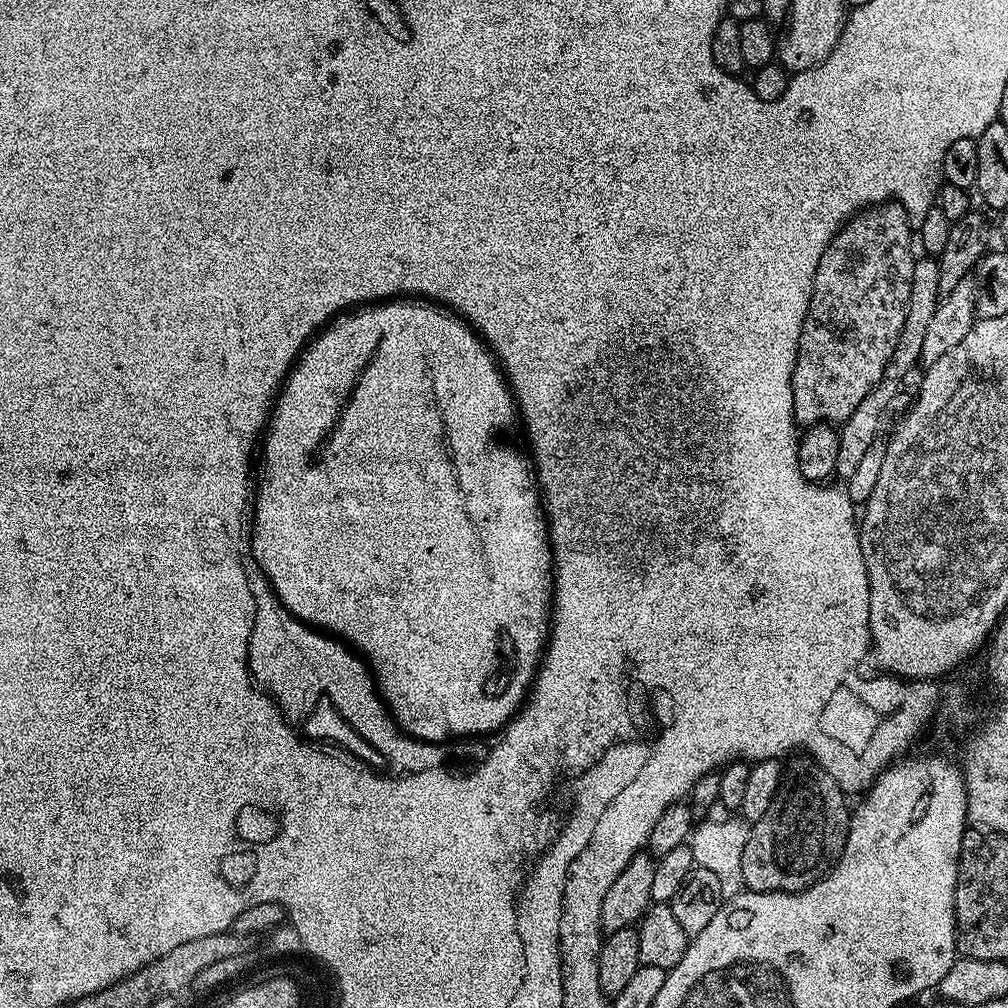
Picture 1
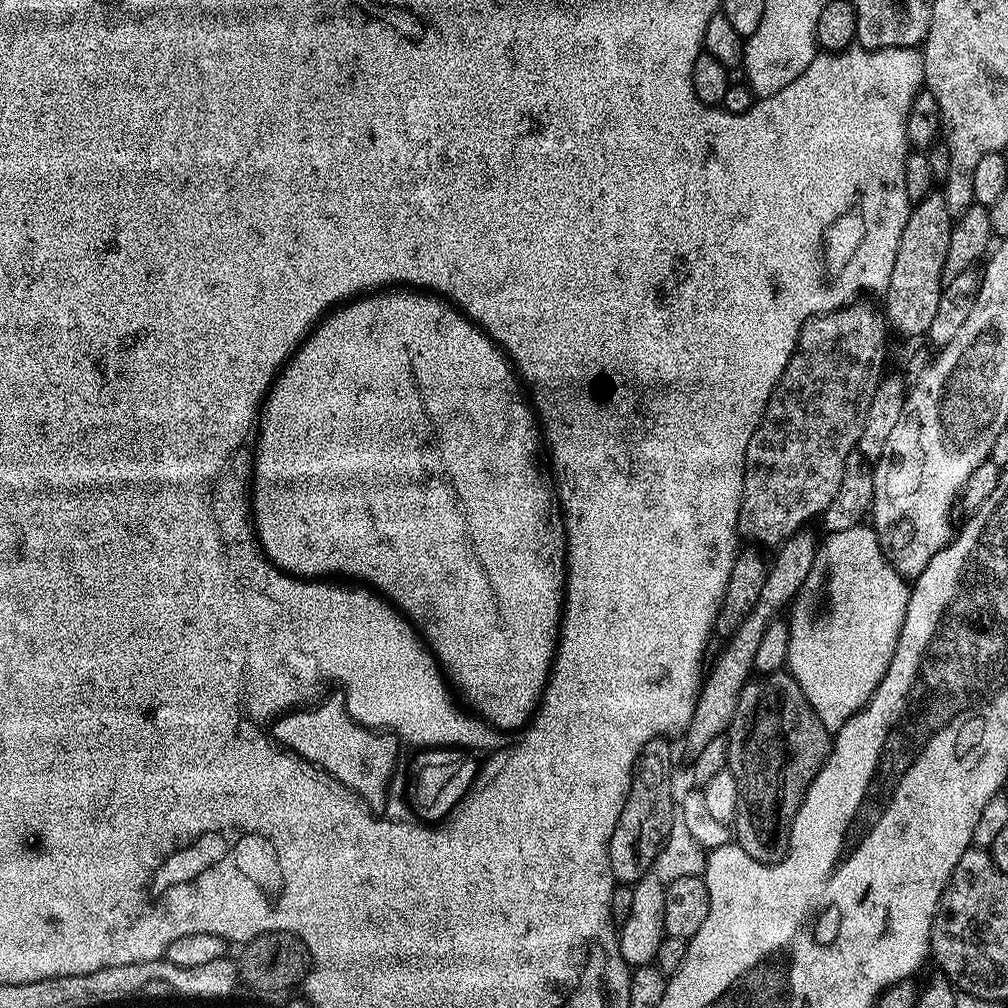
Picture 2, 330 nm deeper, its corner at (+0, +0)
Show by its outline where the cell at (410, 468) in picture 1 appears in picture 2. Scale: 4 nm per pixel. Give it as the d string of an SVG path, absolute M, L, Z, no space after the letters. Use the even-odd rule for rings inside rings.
M376 290L371 294L353 298L343 306L329 311L313 327L310 335L301 343L300 347L292 353L282 369L282 376L285 376L288 381L285 384L277 383L269 388L267 397L262 405L262 415L258 420L254 475L250 489L256 535L260 538L260 547L263 548L264 555L277 568L281 568L290 576L297 578L340 578L336 576L353 576L356 579L353 581L363 582L365 585L371 586L379 595L391 601L399 611L403 612L412 621L428 647L431 648L432 655L436 657L441 669L446 673L447 679L457 689L460 687L464 691L465 698L473 704L471 707L483 719L487 720L497 730L523 729L528 721L532 719L539 705L540 698L544 695L544 688L548 684L548 673L551 672L552 661L556 658L556 645L560 638L560 622L564 611L564 594L566 591L566 541L564 539L564 517L560 510L558 493L546 468L546 473L544 473L544 468L540 465L542 432L538 427L538 416L534 411L533 405L526 399L525 389L522 387L521 381L518 379L517 373L514 371L507 355L505 355L495 340L481 332L463 312L457 310L451 303L445 302L439 295L421 294L416 290Z

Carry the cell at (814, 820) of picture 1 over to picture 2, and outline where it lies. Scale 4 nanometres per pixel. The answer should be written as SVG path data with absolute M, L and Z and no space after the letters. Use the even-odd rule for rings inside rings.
M787 671L765 672L745 684L738 698L738 710L730 722L728 737L727 771L734 774L738 782L738 810L734 821L734 840L745 852L749 861L757 864L777 864L788 853L788 835L792 829L792 819L804 801L810 782L826 762L832 751L833 733L822 726L818 714L810 706L806 694L802 694L800 684Z

